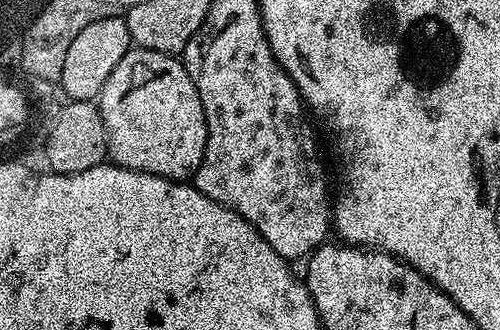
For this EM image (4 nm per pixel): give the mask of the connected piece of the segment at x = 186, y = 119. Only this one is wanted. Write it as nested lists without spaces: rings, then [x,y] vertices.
[[[132,47],[117,62],[97,97],[107,131],[110,163],[134,172],[187,182],[201,166],[207,145],[205,110],[182,59],[166,52]]]

